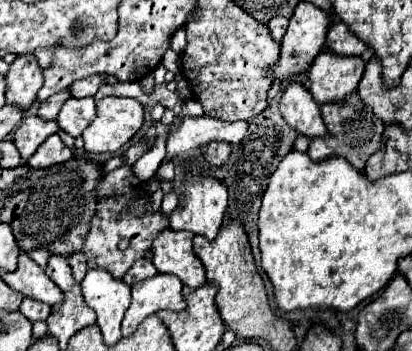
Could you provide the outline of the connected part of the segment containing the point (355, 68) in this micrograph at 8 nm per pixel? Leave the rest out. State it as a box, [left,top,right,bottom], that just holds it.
[309,51,365,105]

